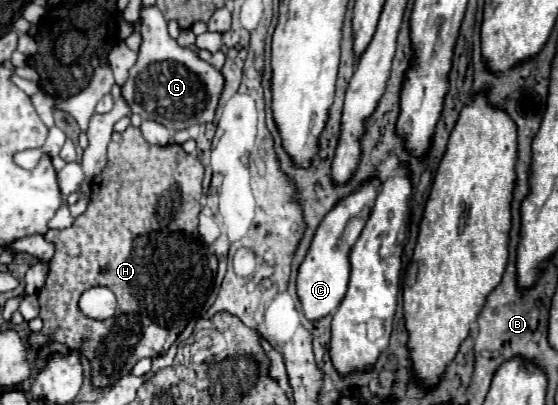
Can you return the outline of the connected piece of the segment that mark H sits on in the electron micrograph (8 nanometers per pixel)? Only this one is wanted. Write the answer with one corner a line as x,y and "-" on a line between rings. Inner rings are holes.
128,127
124,133
112,133
112,141
108,145
108,163
104,167
104,171
98,175
96,181
92,181
92,197
90,197
90,203
86,207
86,211
72,223
72,227
68,229
50,229
44,239
48,243
54,245
56,253
54,257
50,259
48,267
50,267
50,273
48,273
48,279
46,279
46,285
38,291
38,301
40,301
40,319
44,321
44,327
42,331
38,333
30,333
28,341
32,347
42,347
46,345
48,341
58,341
58,343
64,343
68,349
78,349
86,359
90,359
90,365
92,365
92,373
90,373
90,381
92,381
92,387
94,389
104,389
104,387
110,387
114,383
118,383
118,379
122,375
128,375
132,371
132,367
136,365
136,361
148,357
148,359
154,359
154,357
160,357
160,355
166,355
166,351
170,349
170,345
178,339
178,335
186,329
188,321
192,317
196,317
210,291
212,291
212,283
214,283
214,275
216,275
216,267
218,267
218,261
216,257
210,253
210,259
208,259
208,247
206,243
202,241
200,233
198,233
198,213
200,213
200,195
202,195
202,163
198,161
198,157
192,157
190,153
186,153
180,145
166,145
166,147
154,147
150,143
146,143
146,139
142,137
140,129
138,127
-
96,285
106,285
114,291
114,295
118,297
118,309
116,309
116,315
112,319
106,319
106,321
94,321
94,319
88,319
86,315
82,315
82,311
78,309
78,299
80,295
90,289
90,287
96,287

